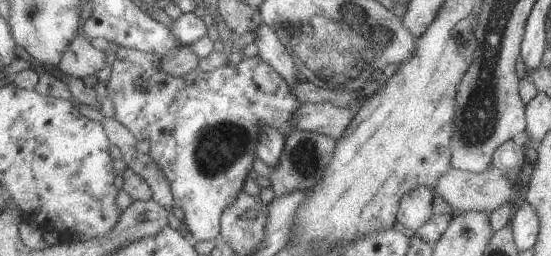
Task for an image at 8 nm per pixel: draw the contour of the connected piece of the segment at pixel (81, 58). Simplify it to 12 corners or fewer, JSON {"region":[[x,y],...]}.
{"region":[[78,34],[59,68],[88,78],[106,66],[109,51]]}

